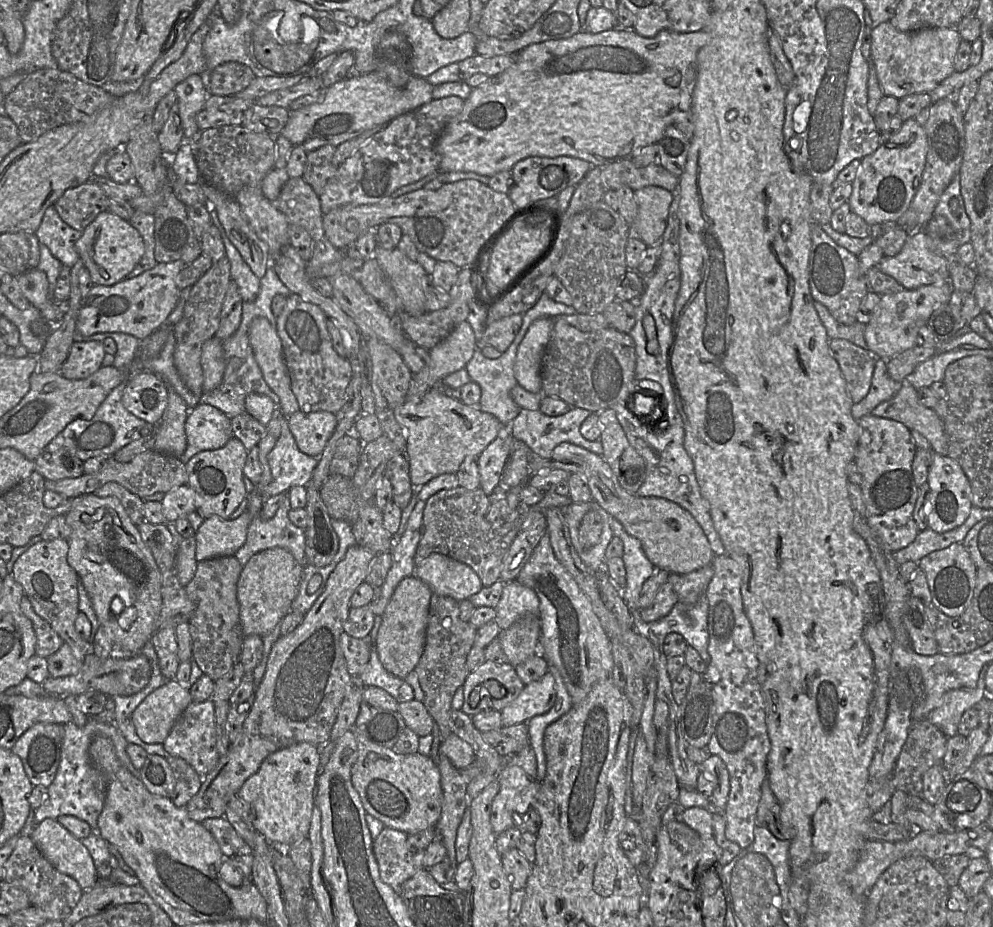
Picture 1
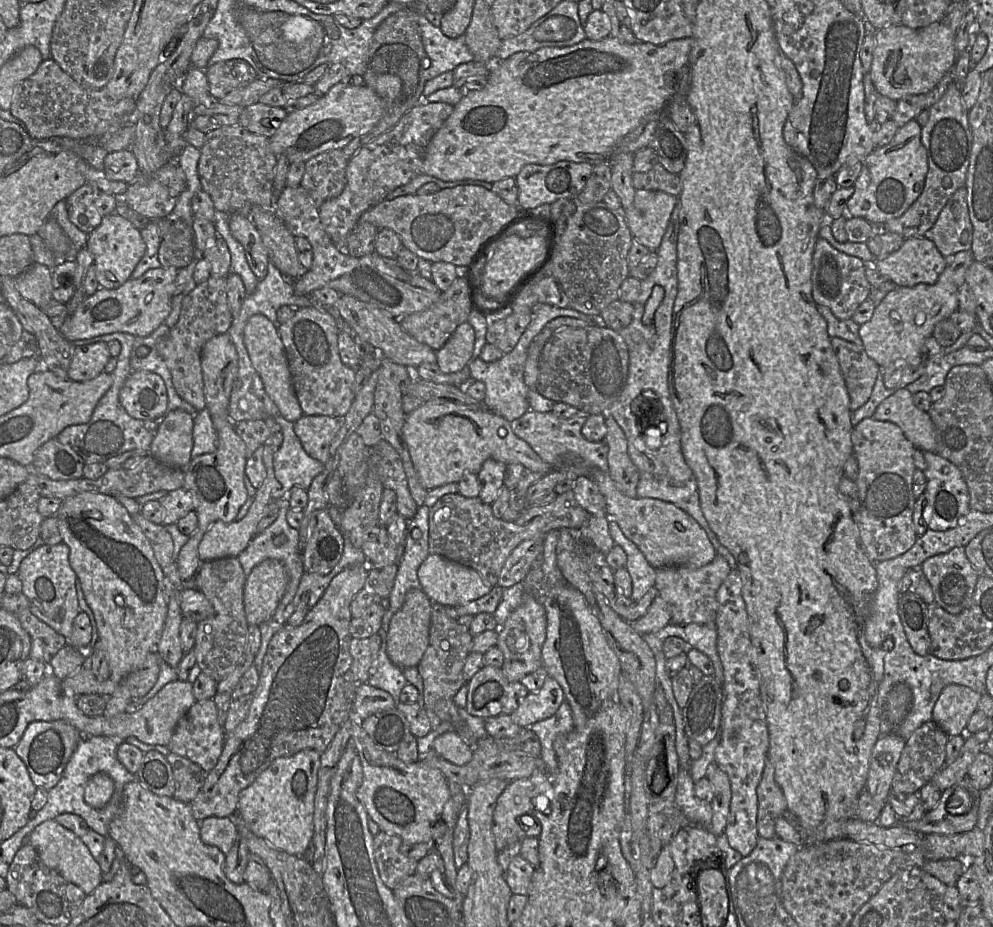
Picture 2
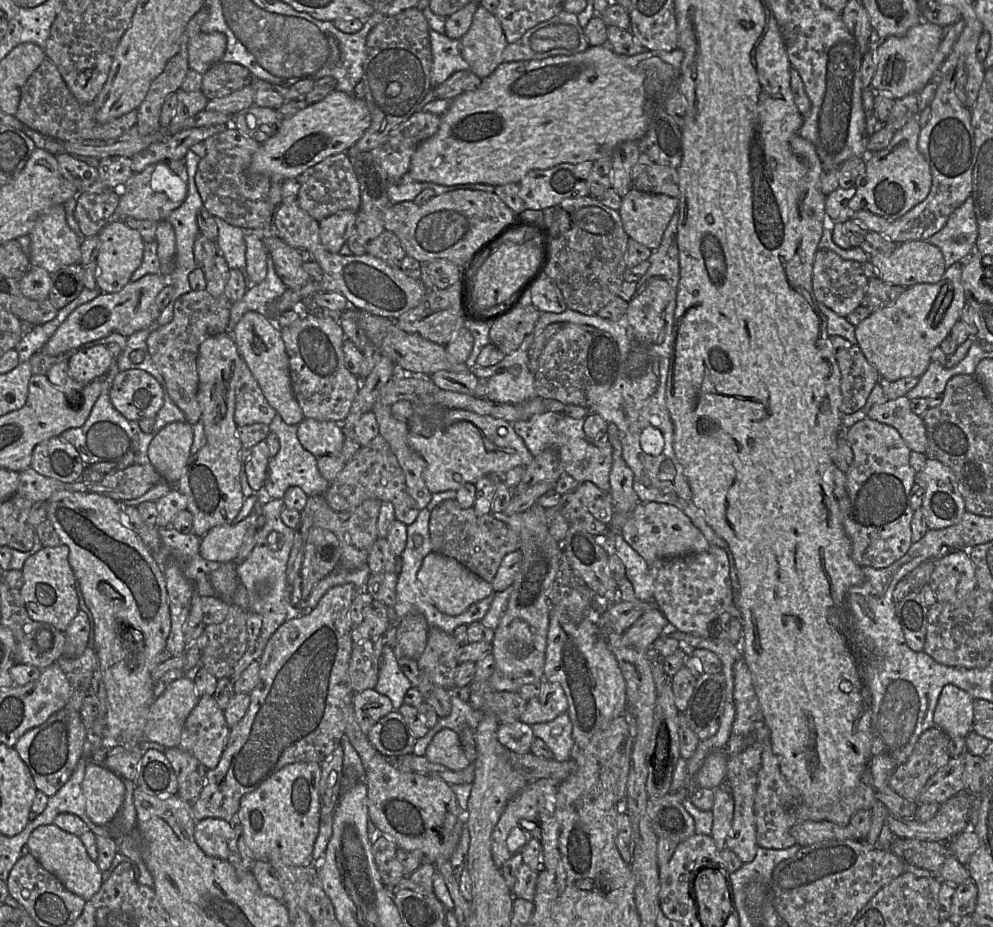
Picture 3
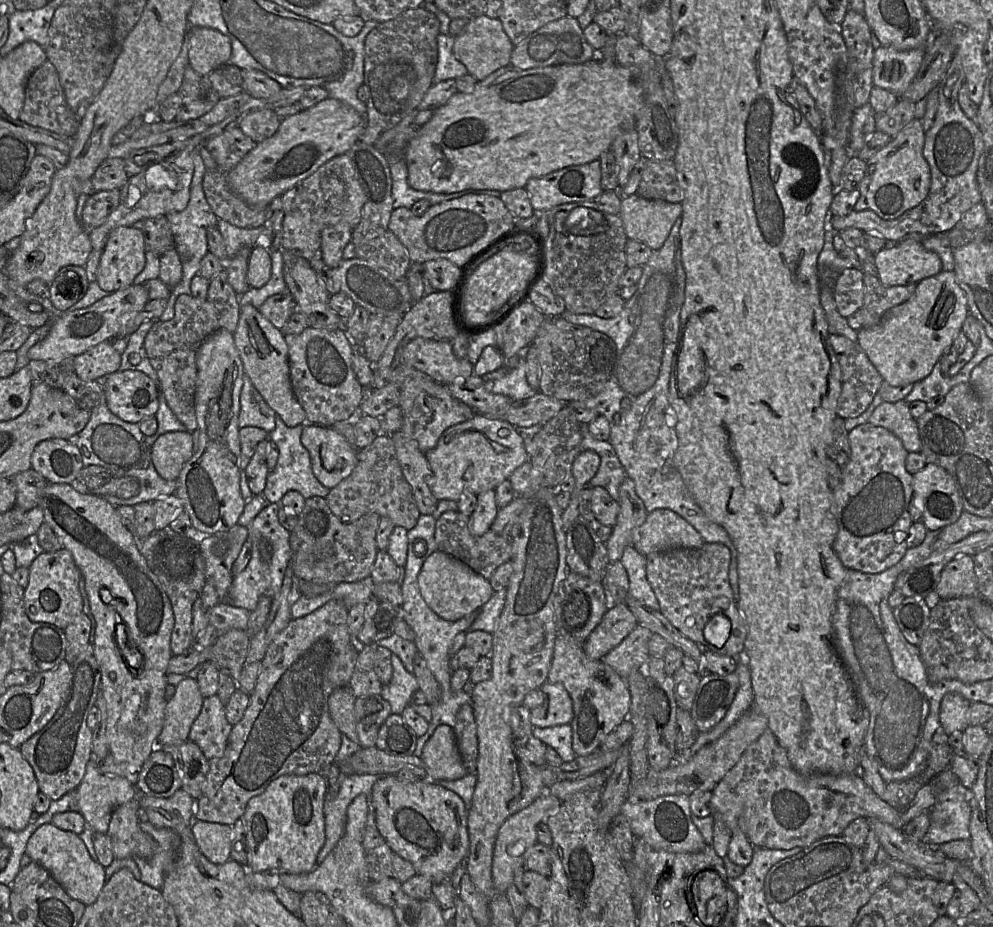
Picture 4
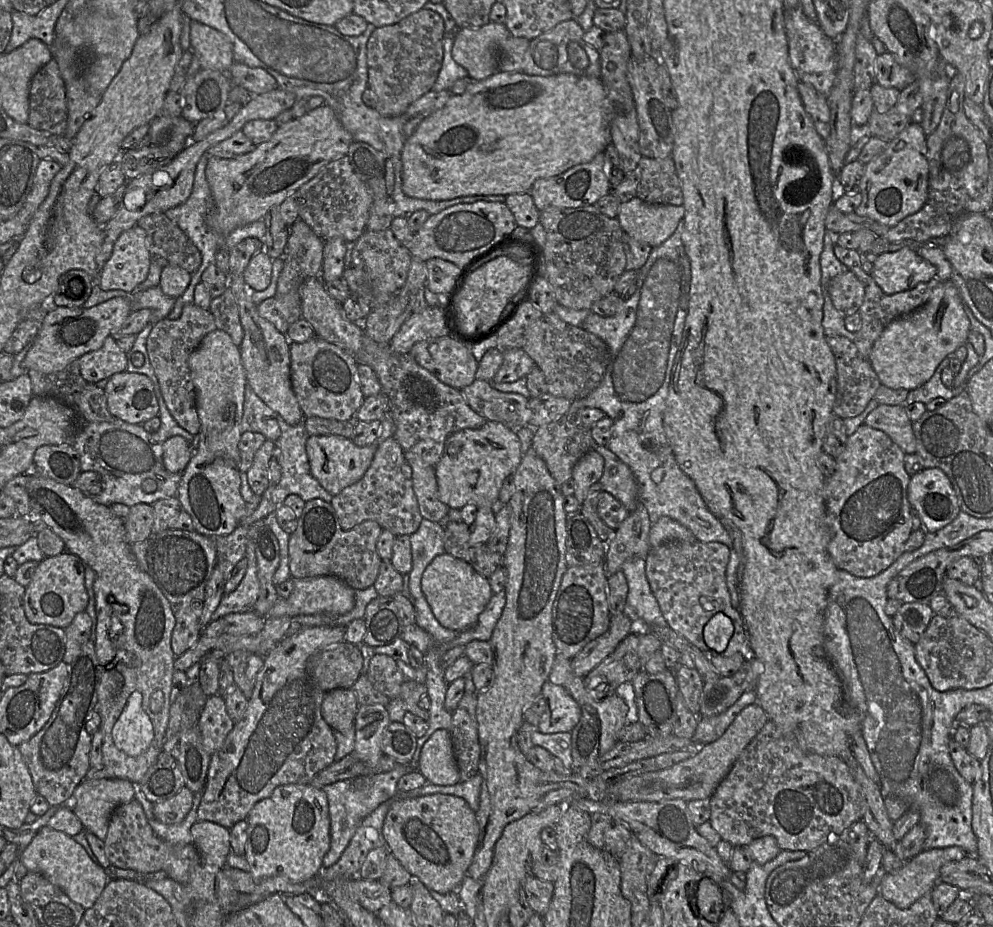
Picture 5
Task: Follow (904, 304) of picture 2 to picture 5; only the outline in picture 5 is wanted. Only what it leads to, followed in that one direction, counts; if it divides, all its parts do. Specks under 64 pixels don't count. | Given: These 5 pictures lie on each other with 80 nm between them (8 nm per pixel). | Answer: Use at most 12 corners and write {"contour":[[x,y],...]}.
{"contour":[[957,287],[893,320],[869,361],[881,384],[913,390],[968,341]]}

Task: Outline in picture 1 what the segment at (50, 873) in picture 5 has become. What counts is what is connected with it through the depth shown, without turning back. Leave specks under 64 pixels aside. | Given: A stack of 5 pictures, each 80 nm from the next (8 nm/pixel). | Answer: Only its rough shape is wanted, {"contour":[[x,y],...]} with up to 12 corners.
{"contour":[[56,819],[29,836],[84,891],[96,885],[88,849]]}

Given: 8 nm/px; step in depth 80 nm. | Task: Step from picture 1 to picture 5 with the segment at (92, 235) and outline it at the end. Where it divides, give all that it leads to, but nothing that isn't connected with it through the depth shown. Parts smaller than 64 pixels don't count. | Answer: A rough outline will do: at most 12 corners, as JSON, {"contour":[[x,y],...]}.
{"contour":[[146,232],[120,234],[99,272],[104,290],[135,292],[147,278]]}

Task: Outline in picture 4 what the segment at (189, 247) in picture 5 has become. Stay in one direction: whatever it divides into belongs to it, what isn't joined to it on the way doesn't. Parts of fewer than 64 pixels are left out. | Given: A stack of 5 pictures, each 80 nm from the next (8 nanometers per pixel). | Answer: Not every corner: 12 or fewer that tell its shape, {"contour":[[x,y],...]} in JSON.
{"contour":[[165,215],[136,221],[147,251],[160,257],[175,248]]}

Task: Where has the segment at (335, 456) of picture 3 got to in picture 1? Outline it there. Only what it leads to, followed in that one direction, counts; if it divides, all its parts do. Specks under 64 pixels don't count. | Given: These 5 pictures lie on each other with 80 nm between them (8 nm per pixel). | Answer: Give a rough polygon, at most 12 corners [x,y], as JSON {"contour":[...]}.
{"contour":[[327,411],[287,420],[298,449],[319,459],[337,426]]}

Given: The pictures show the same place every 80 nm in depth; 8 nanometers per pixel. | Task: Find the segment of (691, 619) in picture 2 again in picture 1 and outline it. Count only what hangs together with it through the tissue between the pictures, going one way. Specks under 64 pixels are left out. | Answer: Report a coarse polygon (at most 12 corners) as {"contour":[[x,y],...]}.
{"contour":[[709,564],[669,573],[678,601],[693,605],[714,575]]}

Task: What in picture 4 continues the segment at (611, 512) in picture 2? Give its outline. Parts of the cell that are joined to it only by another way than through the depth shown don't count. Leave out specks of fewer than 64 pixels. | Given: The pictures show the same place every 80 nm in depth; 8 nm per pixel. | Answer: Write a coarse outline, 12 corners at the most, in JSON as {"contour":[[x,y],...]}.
{"contour":[[656,509],[633,531],[644,556],[695,549],[700,533],[669,509]]}

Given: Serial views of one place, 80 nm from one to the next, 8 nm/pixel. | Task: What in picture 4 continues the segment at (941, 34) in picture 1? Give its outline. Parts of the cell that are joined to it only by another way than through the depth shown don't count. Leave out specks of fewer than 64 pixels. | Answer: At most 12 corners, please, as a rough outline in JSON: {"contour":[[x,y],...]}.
{"contour":[[927,46],[875,49],[873,84],[900,97]]}

